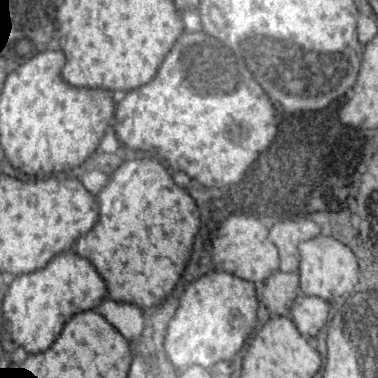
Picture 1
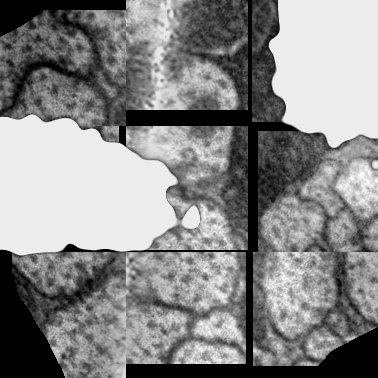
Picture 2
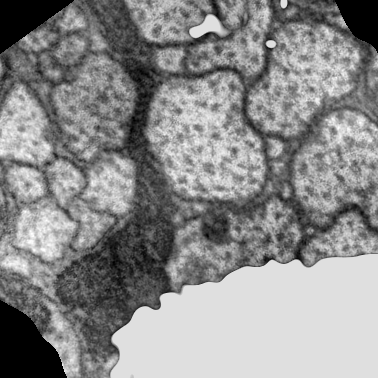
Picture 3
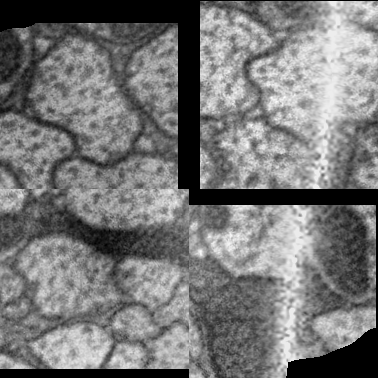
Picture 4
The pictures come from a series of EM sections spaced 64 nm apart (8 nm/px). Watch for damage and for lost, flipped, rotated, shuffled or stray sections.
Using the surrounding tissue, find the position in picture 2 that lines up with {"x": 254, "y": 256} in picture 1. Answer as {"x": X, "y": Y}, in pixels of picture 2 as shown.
{"x": 302, "y": 224}

